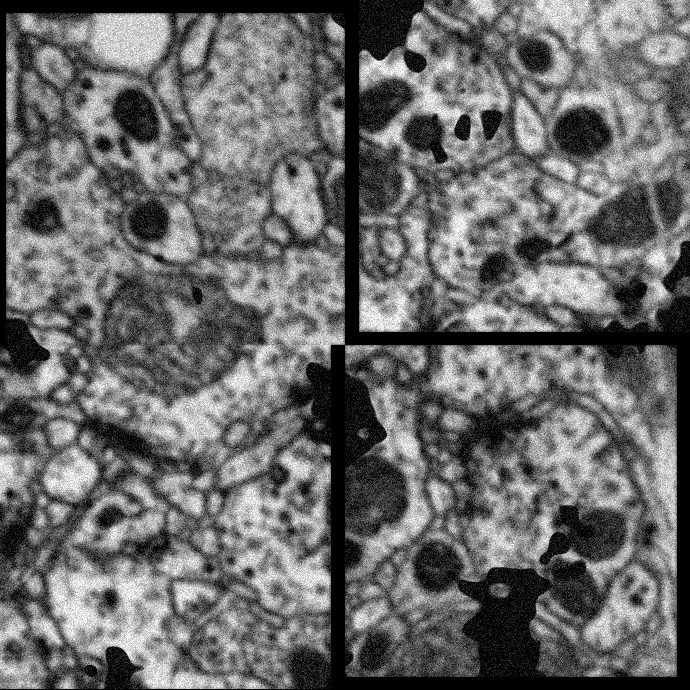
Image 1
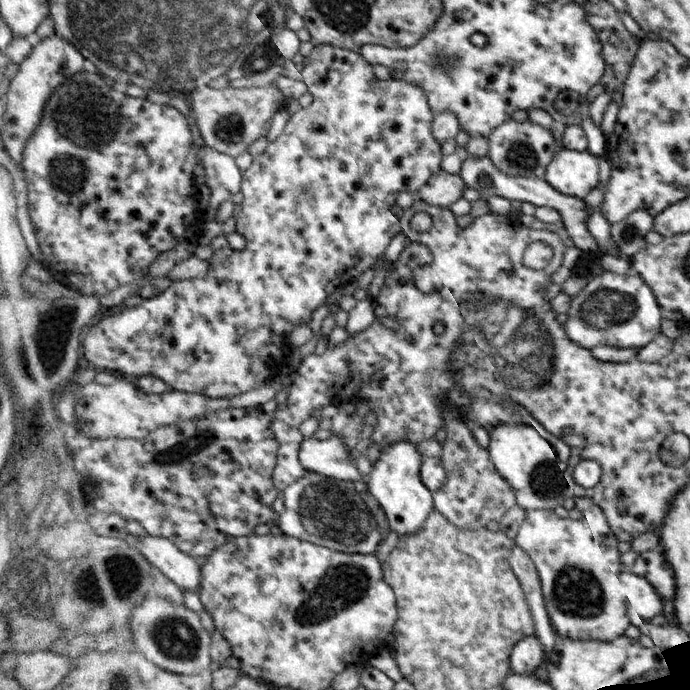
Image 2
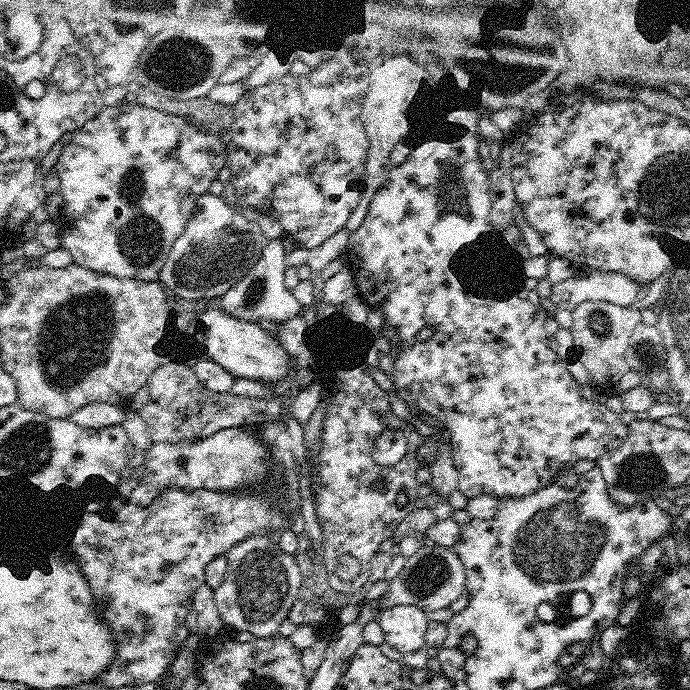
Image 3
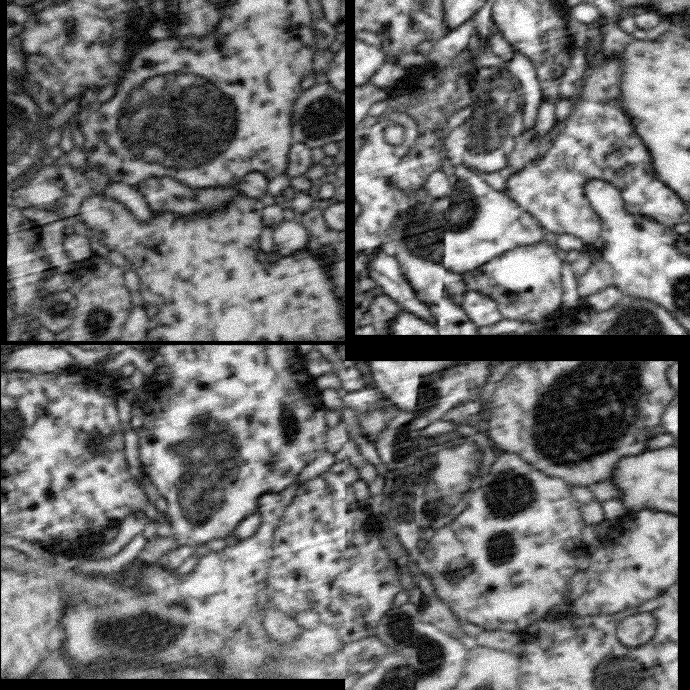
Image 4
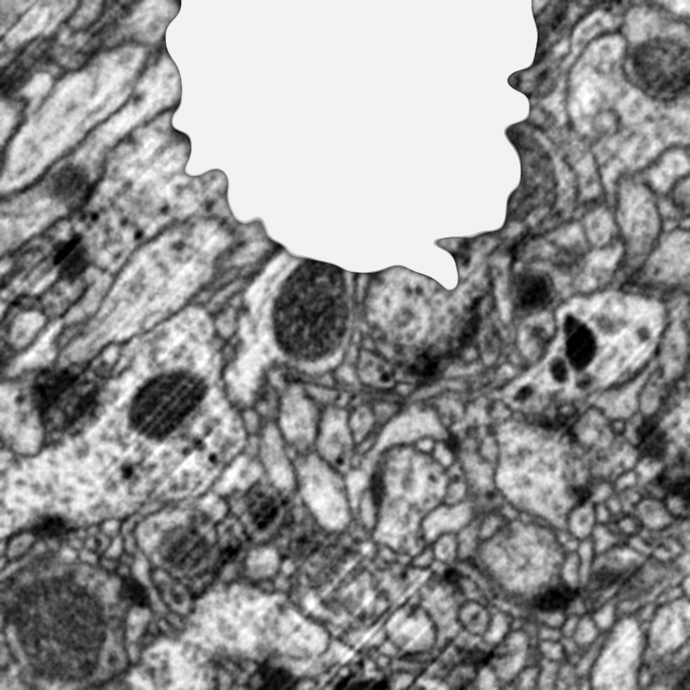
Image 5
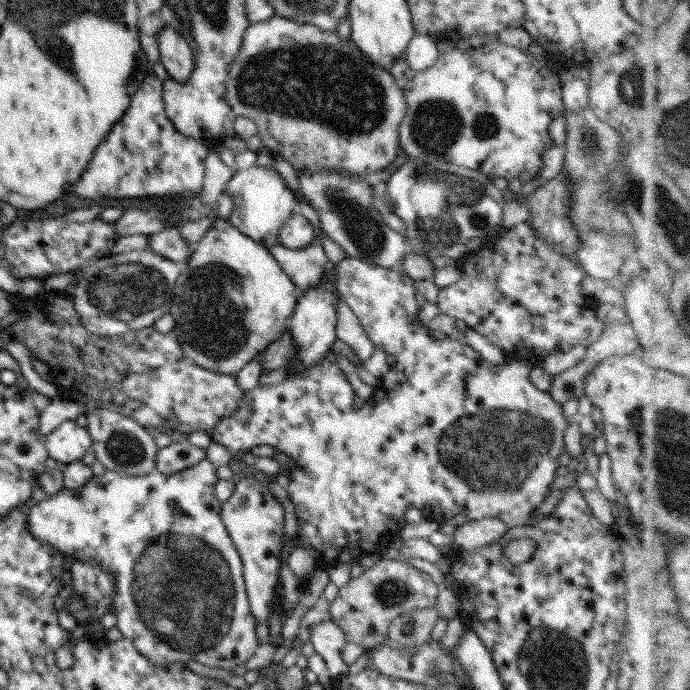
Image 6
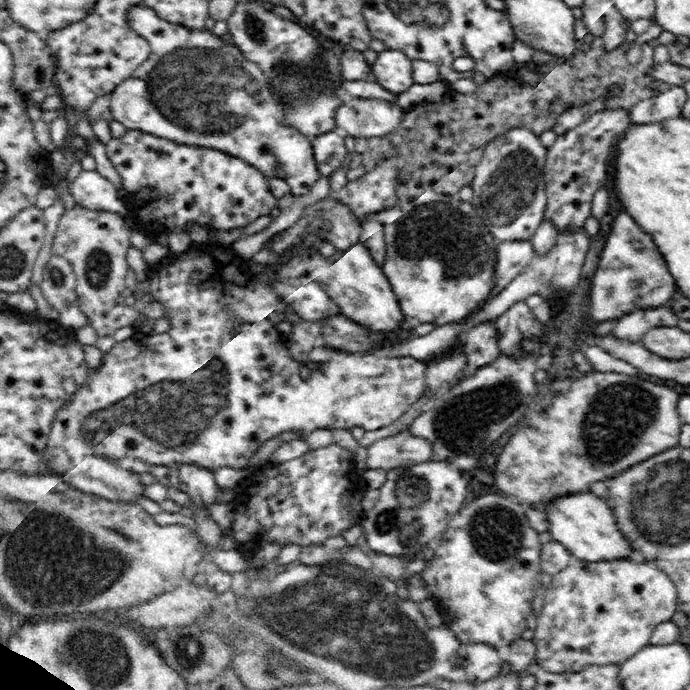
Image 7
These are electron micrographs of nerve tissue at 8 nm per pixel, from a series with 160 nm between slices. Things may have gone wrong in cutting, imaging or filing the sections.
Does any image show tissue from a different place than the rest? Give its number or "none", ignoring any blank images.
5

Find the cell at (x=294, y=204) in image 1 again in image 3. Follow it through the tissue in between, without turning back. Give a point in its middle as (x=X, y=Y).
(x=242, y=347)

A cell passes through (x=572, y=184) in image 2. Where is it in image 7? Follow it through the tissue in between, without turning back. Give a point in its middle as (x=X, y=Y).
(x=392, y=70)

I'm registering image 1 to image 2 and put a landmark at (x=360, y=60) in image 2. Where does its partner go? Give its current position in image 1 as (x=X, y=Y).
(x=291, y=607)

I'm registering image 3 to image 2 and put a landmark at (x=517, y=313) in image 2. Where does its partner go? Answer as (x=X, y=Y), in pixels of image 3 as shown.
(x=292, y=516)

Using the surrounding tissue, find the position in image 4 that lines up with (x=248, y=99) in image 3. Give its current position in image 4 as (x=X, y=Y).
(x=371, y=639)

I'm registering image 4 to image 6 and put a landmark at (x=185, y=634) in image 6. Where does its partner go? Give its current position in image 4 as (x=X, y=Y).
(x=129, y=112)

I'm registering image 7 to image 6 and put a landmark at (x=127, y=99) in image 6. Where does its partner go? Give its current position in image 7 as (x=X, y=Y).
(x=682, y=279)

